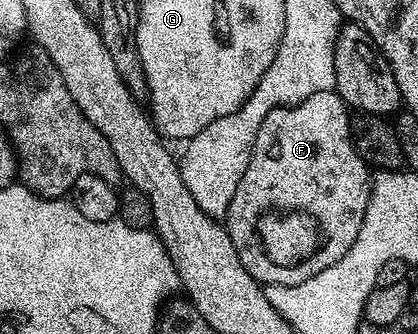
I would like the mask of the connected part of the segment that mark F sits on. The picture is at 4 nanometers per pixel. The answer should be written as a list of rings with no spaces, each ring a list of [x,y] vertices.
[[[335,89],[326,92],[314,92],[306,100],[302,100],[297,106],[276,106],[262,120],[262,128],[258,128],[258,136],[254,140],[254,148],[250,156],[250,164],[246,168],[246,176],[238,180],[238,188],[234,192],[234,198],[230,200],[230,208],[226,225],[228,235],[242,260],[242,264],[261,284],[275,284],[277,286],[297,286],[302,280],[310,280],[310,276],[318,276],[322,268],[330,268],[330,264],[338,264],[346,252],[350,252],[350,244],[358,240],[358,228],[362,228],[362,220],[366,216],[366,204],[372,195],[373,175],[370,168],[358,156],[358,152],[352,143],[352,124],[350,121],[350,108]]]

